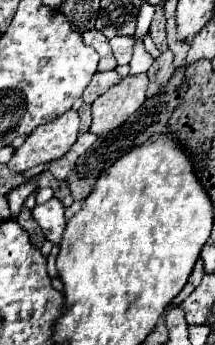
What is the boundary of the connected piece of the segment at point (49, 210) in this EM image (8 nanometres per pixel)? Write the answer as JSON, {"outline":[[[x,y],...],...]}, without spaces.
{"outline":[[[52,197],[48,203],[44,205],[36,205],[32,209],[32,215],[36,219],[36,223],[42,227],[44,235],[48,241],[52,241],[54,245],[60,243],[64,227],[66,227],[66,217],[64,217],[64,203],[56,197]]]}

